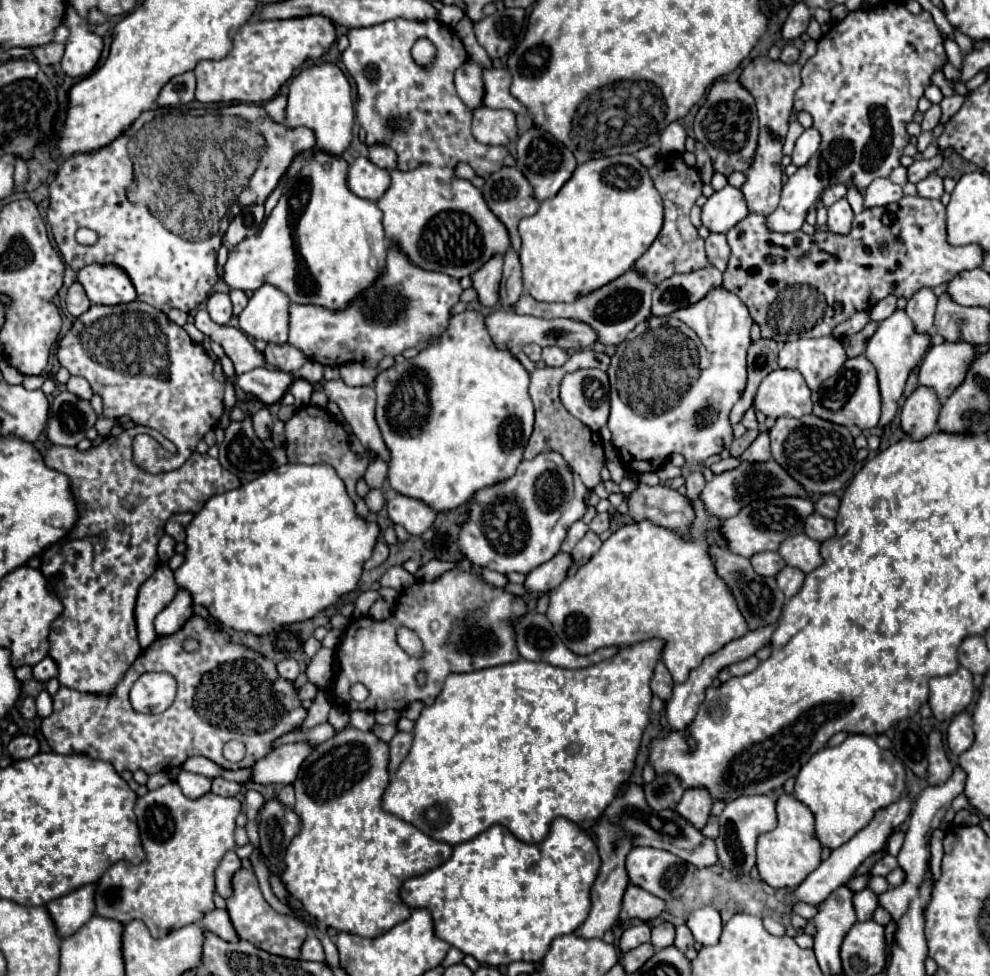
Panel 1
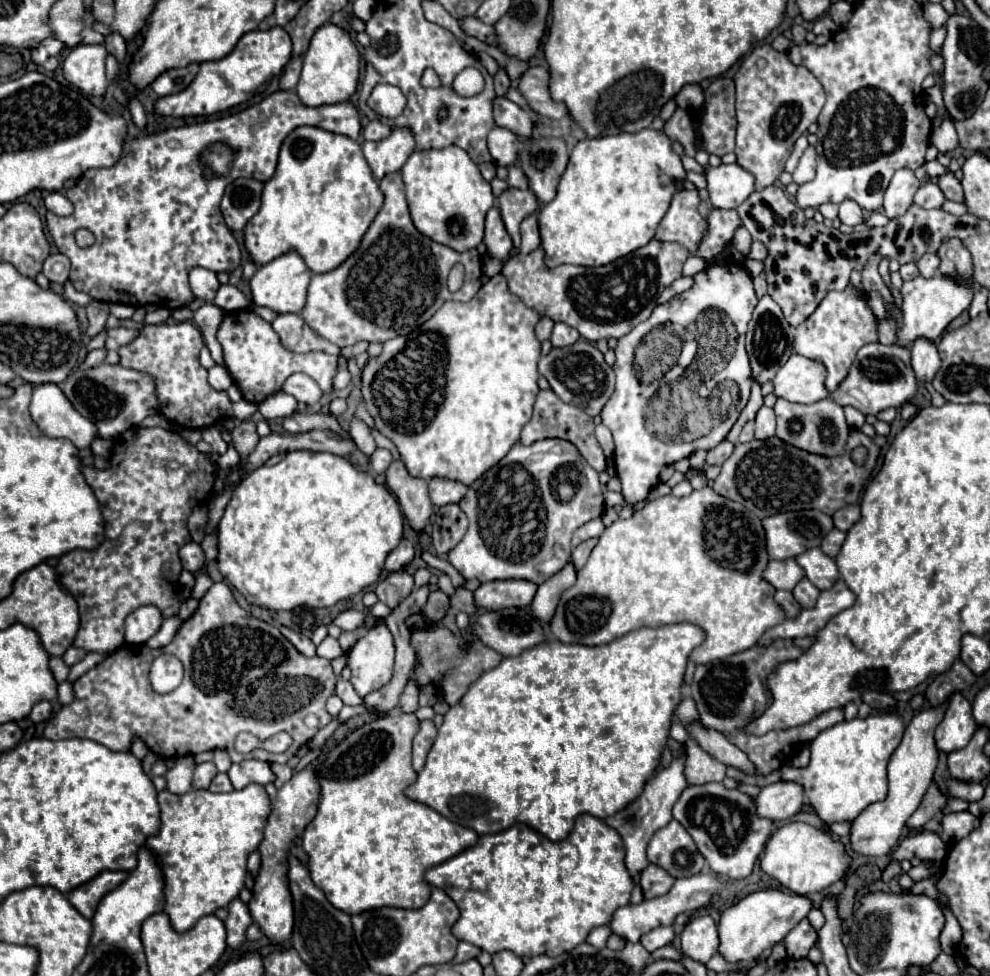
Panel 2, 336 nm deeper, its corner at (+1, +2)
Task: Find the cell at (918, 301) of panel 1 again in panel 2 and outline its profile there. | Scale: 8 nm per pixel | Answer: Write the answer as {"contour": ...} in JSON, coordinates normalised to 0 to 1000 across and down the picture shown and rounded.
{"contour":[[[932,260],[932,262],[928,264],[926,273],[928,273],[928,279],[930,279],[934,285],[940,285],[940,283],[946,279],[946,275],[948,275],[948,262],[946,262],[946,260]]]}

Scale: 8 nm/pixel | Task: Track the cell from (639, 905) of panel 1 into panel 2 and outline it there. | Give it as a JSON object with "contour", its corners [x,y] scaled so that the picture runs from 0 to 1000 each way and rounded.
{"contour":[[[656,885],[647,893],[647,902],[645,902],[652,920],[664,920],[664,918],[674,916],[678,912],[680,904],[682,904],[682,900],[664,885]]]}

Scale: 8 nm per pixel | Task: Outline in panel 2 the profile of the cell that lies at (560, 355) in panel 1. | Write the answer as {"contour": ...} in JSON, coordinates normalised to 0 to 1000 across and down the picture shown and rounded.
{"contour":[[[563,330],[561,336],[559,336],[557,350],[559,350],[561,357],[569,357],[569,355],[577,355],[577,352],[583,350],[585,346],[587,346],[587,342],[585,342],[581,336],[577,336],[577,334],[569,332],[569,330]]]}

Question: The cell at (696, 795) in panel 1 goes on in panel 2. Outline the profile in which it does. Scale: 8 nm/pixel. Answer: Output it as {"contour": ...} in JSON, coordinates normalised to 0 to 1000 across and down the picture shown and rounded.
{"contour":[[[694,758],[694,777],[692,777],[692,797],[696,803],[712,803],[712,801],[728,801],[732,797],[732,783],[722,779],[716,770],[712,770],[704,758]]]}

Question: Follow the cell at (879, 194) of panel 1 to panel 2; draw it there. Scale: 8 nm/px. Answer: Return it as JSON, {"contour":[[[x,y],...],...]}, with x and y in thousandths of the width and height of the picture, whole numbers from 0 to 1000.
{"contour":[[[910,172],[904,176],[896,197],[894,197],[894,205],[892,205],[892,215],[896,223],[906,223],[912,221],[918,211],[922,209],[922,201],[928,195],[930,186],[924,182],[922,174],[918,172]]]}

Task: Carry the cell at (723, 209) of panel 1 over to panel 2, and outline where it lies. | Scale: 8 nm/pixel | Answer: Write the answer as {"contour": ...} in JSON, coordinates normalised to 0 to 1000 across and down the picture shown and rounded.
{"contour":[[[746,168],[714,172],[714,195],[722,213],[744,213],[763,195],[763,180]]]}

